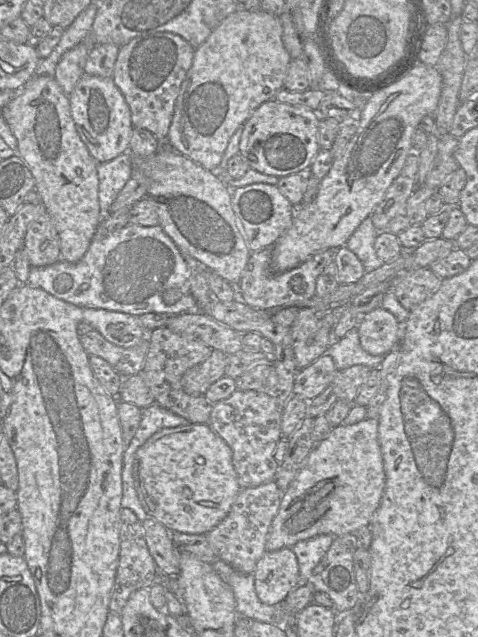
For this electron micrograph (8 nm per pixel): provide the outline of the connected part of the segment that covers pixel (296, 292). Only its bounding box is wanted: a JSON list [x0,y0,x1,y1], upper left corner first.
[239,247,337,310]

